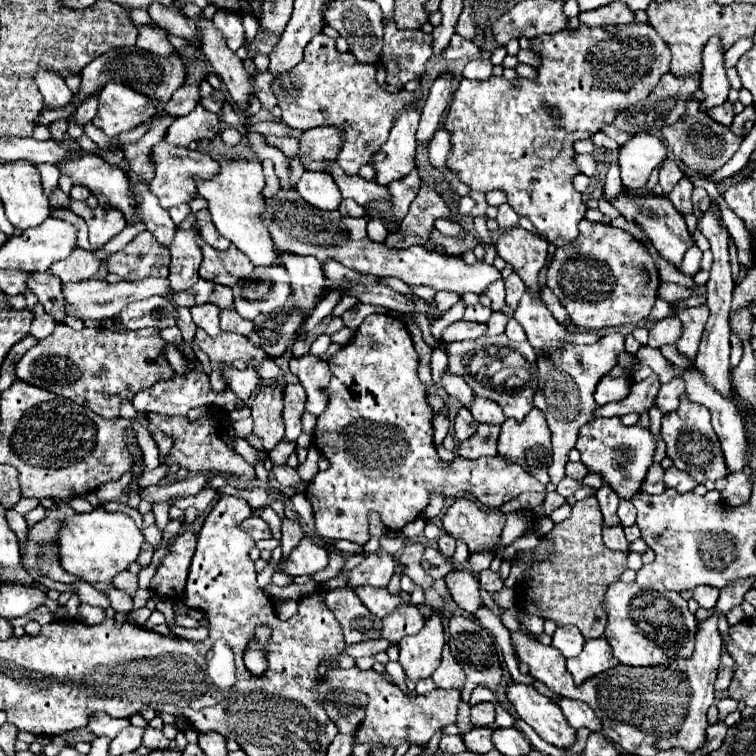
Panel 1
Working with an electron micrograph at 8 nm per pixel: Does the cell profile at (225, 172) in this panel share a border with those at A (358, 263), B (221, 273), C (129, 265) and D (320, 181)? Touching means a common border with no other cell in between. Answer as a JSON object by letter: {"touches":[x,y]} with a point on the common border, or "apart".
{"A":{"touches":[267,229]},"B":{"touches":[244,254]},"C":"apart","D":"apart"}

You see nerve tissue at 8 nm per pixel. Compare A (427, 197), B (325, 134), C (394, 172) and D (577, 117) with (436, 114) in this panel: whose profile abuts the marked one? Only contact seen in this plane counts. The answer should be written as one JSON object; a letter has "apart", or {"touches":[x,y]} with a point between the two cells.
{"A":"apart","B":"apart","C":{"touches":[416,129]},"D":{"touches":[446,109]}}

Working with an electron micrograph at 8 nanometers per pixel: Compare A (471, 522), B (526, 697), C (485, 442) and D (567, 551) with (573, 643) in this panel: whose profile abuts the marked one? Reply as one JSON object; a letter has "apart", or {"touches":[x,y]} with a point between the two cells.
{"A":"apart","B":"apart","C":"apart","D":{"touches":[577,628]}}

